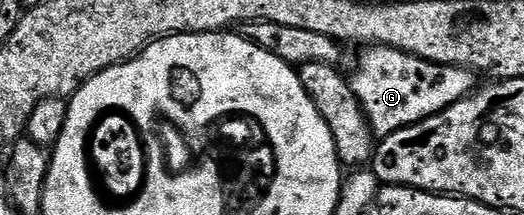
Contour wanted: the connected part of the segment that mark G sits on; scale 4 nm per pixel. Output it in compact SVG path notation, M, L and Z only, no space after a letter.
M366 45L361 48L358 71L349 72L352 93L360 101L366 120L379 140L413 123L424 121L475 90L475 72L464 67L429 63L400 49Z

